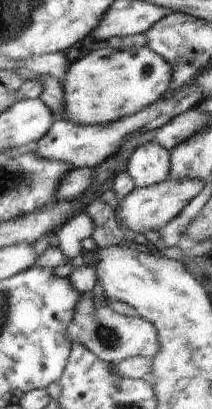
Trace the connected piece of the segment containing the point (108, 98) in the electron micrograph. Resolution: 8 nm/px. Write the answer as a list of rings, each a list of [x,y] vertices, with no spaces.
[[[149,47],[115,51],[99,48],[70,63],[64,78],[63,108],[74,125],[104,125],[135,114],[159,101],[169,88],[172,66]]]

